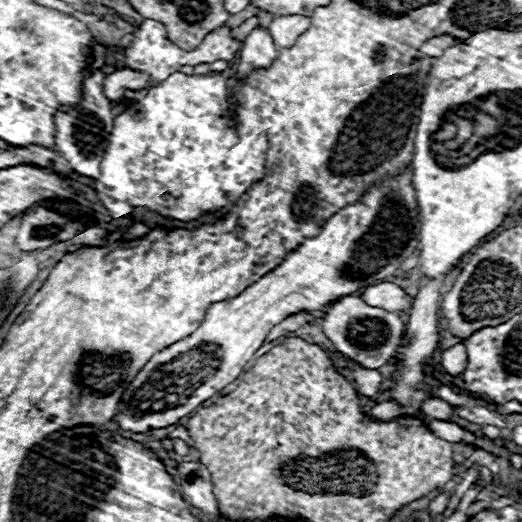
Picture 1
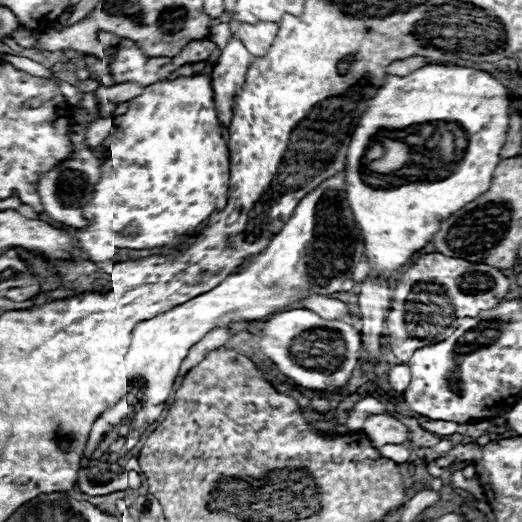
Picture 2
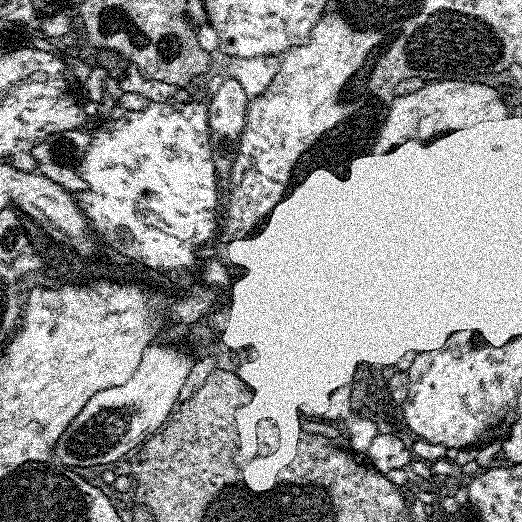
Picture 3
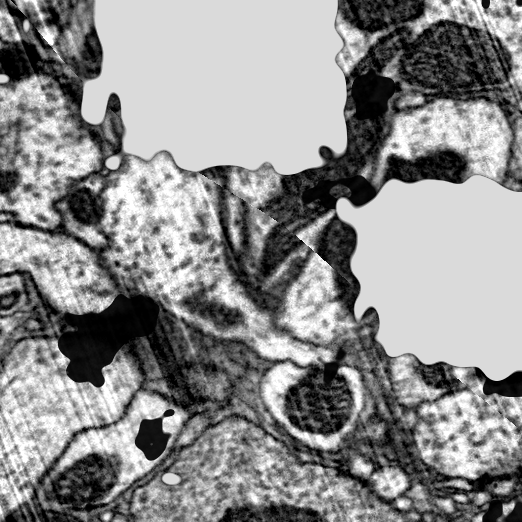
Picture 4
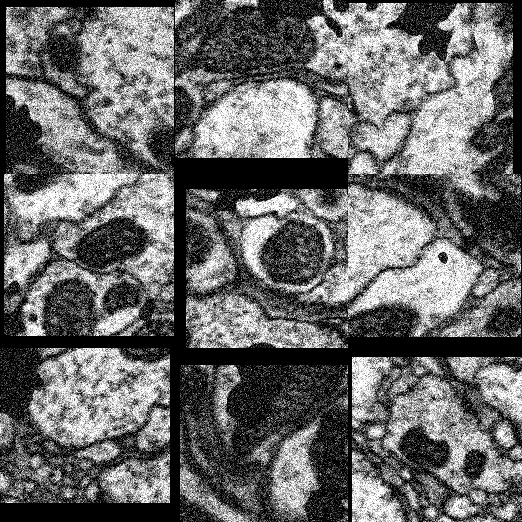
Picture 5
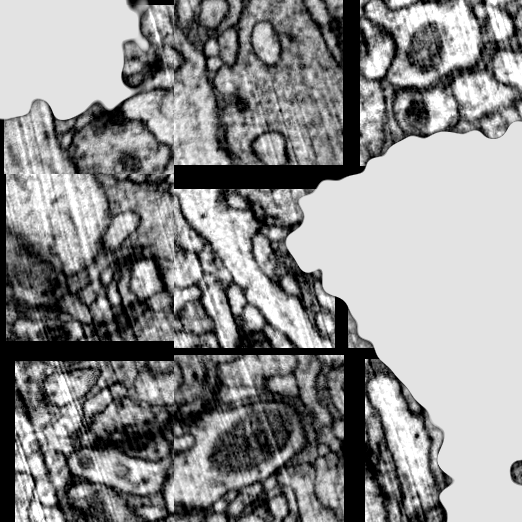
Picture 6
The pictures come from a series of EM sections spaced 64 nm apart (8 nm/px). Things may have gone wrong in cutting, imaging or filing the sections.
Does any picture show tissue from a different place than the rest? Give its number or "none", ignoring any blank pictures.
6

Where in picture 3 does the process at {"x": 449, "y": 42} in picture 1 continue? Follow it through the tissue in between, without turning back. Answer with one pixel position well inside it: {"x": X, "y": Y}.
{"x": 406, "y": 87}

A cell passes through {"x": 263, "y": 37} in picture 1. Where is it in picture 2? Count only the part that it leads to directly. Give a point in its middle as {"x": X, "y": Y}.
{"x": 233, "y": 62}

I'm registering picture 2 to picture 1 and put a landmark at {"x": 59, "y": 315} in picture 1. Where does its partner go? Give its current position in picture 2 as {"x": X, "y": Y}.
{"x": 9, "y": 370}

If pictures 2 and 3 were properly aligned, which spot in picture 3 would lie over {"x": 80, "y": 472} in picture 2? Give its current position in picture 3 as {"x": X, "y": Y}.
{"x": 70, "y": 439}

